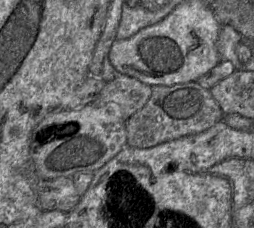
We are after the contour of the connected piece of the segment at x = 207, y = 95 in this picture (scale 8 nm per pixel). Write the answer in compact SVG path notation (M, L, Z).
M197 81L172 86L152 86L146 104L126 121L127 146L149 148L183 136L197 134L223 120L223 115L211 91Z

